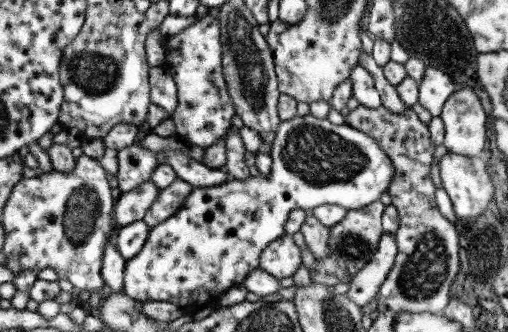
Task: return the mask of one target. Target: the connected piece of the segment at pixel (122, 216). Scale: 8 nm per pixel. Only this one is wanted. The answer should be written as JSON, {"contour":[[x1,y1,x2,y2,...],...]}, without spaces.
{"contour":[[148,180,128,192,116,193,112,213,115,224,122,227,136,220,142,220,158,191,159,188]]}

